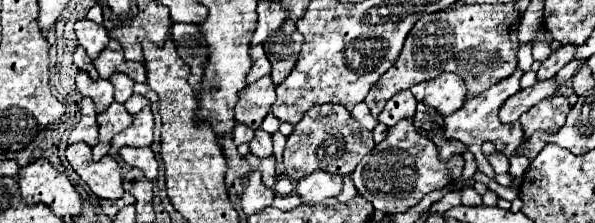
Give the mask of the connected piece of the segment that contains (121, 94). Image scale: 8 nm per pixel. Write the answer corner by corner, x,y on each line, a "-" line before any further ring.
112,74
108,80
114,84
114,98
116,98
116,102
124,104
134,92
134,82
126,74

